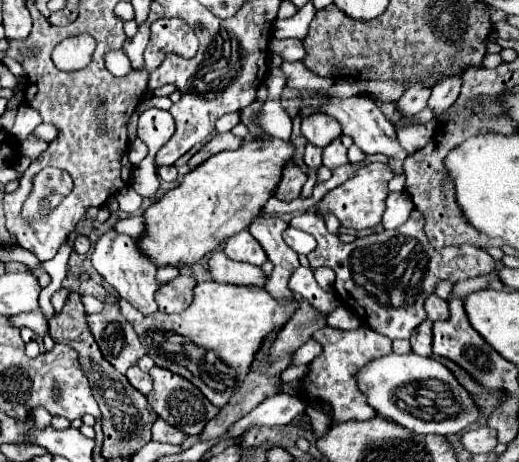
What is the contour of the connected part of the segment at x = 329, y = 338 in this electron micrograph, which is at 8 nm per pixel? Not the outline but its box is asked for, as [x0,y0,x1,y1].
[301,327,391,423]

